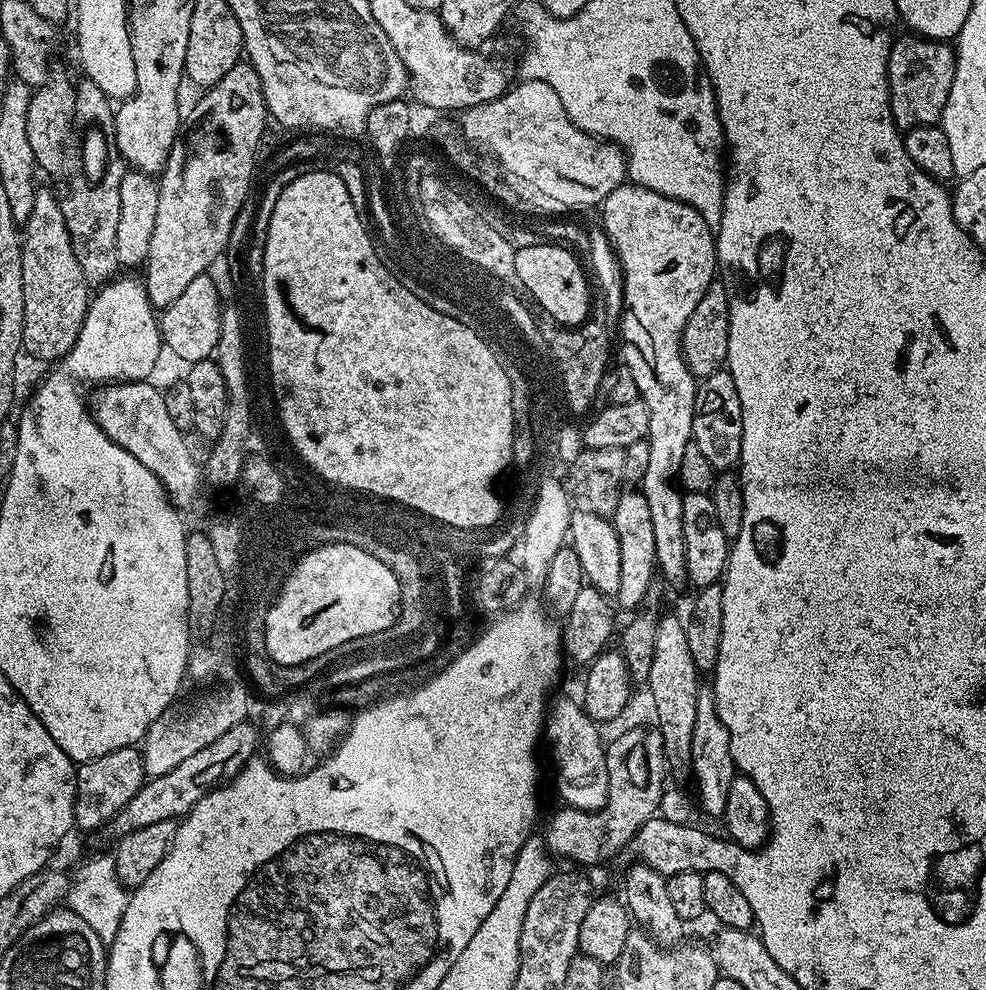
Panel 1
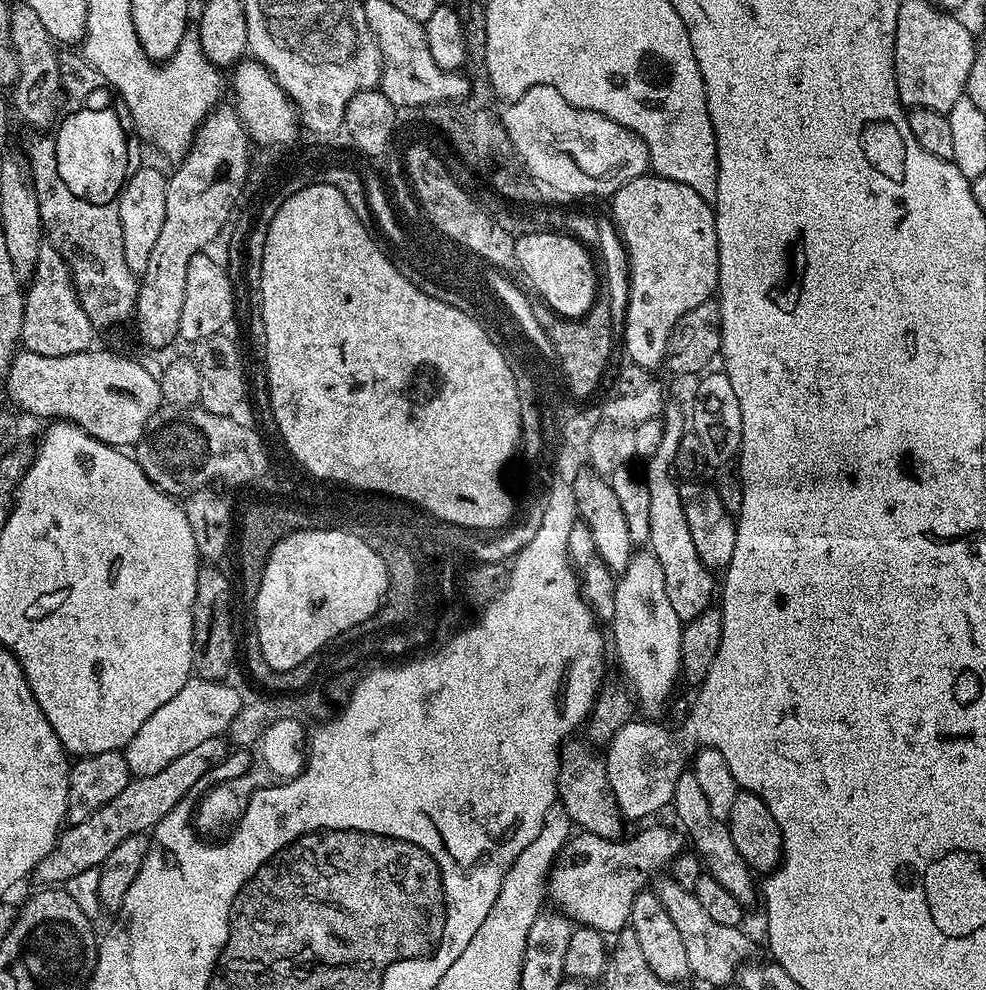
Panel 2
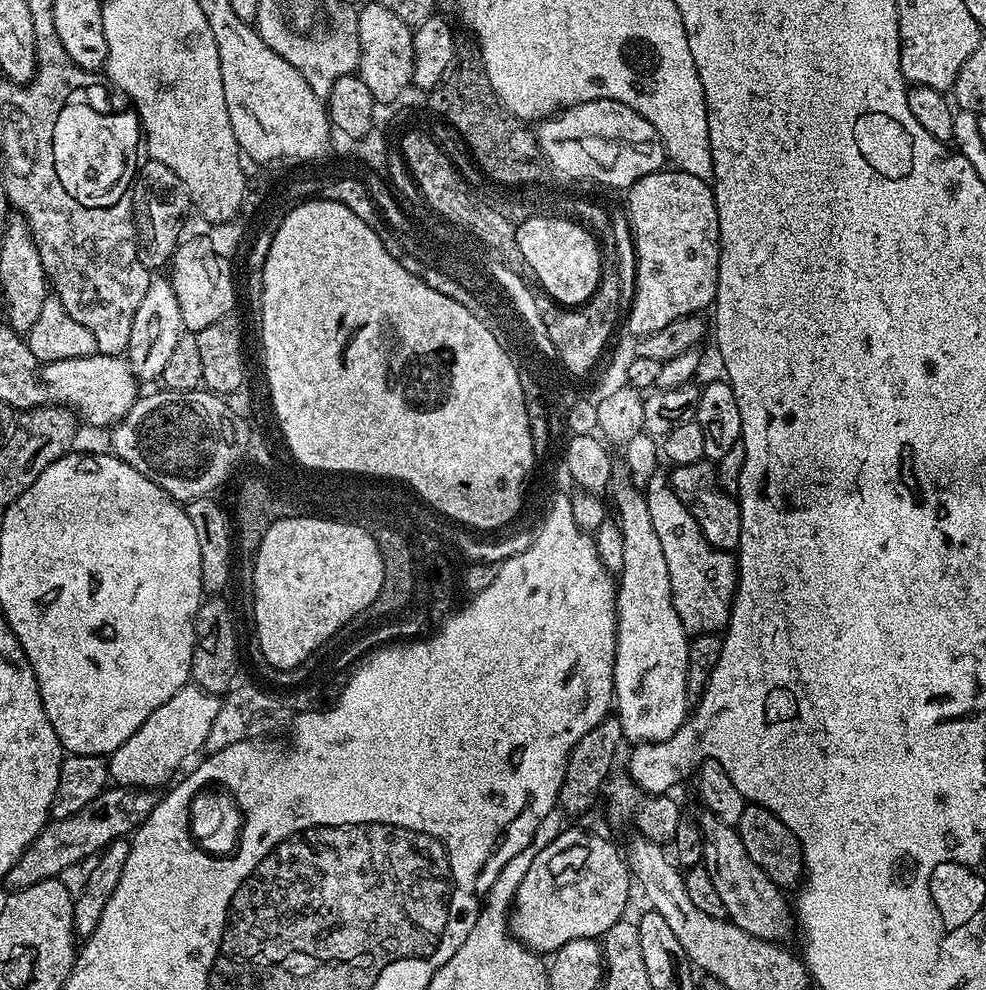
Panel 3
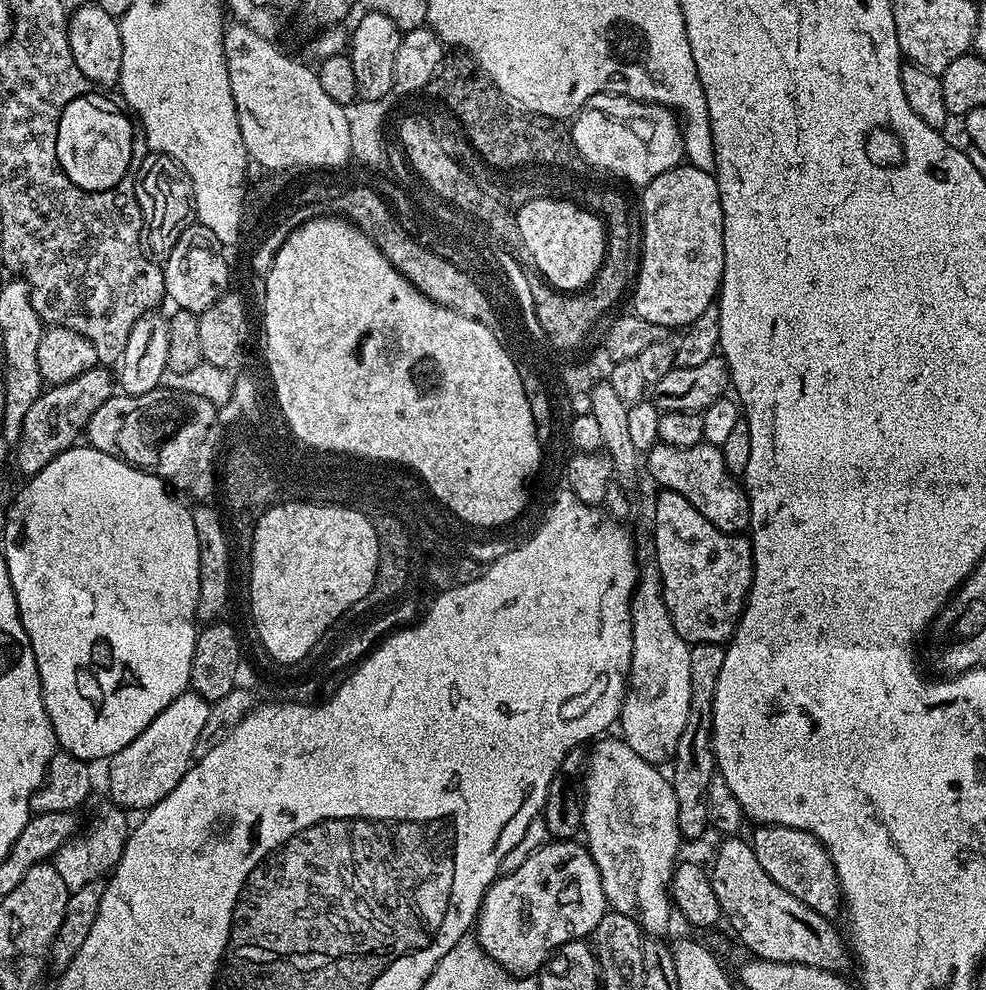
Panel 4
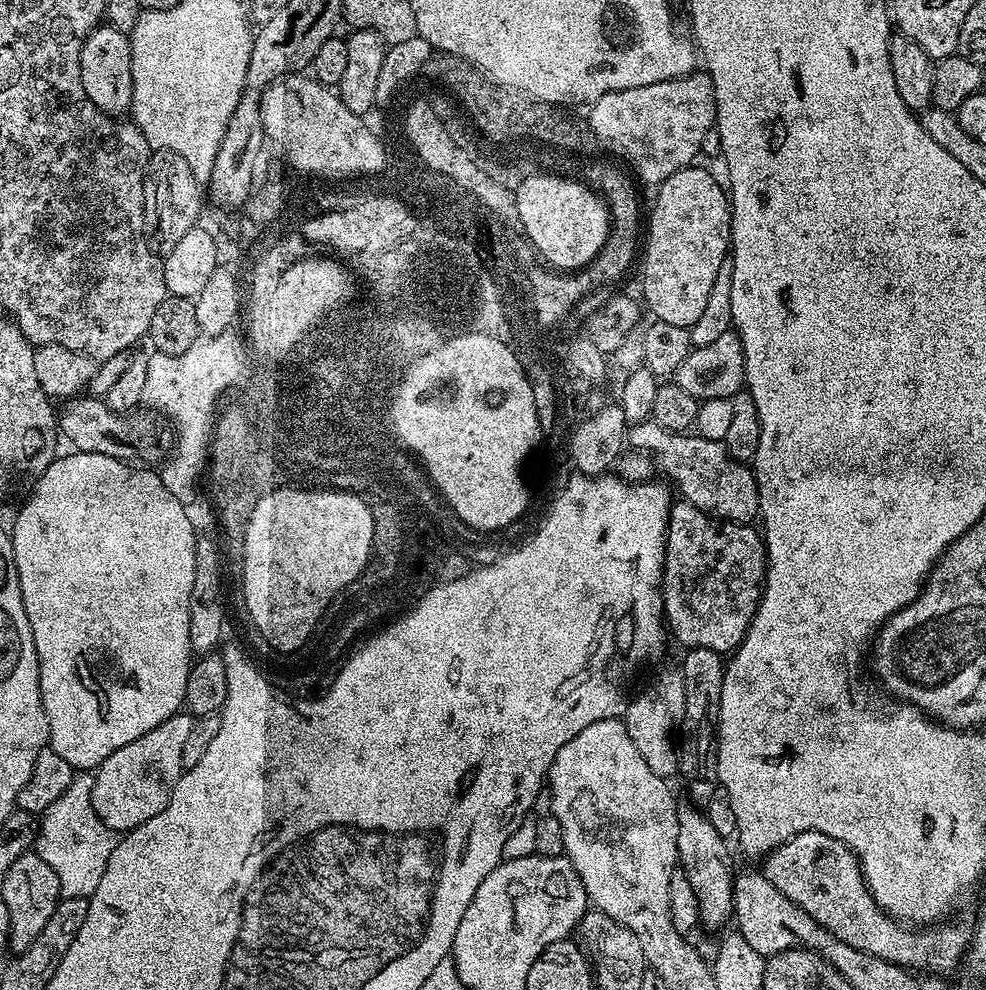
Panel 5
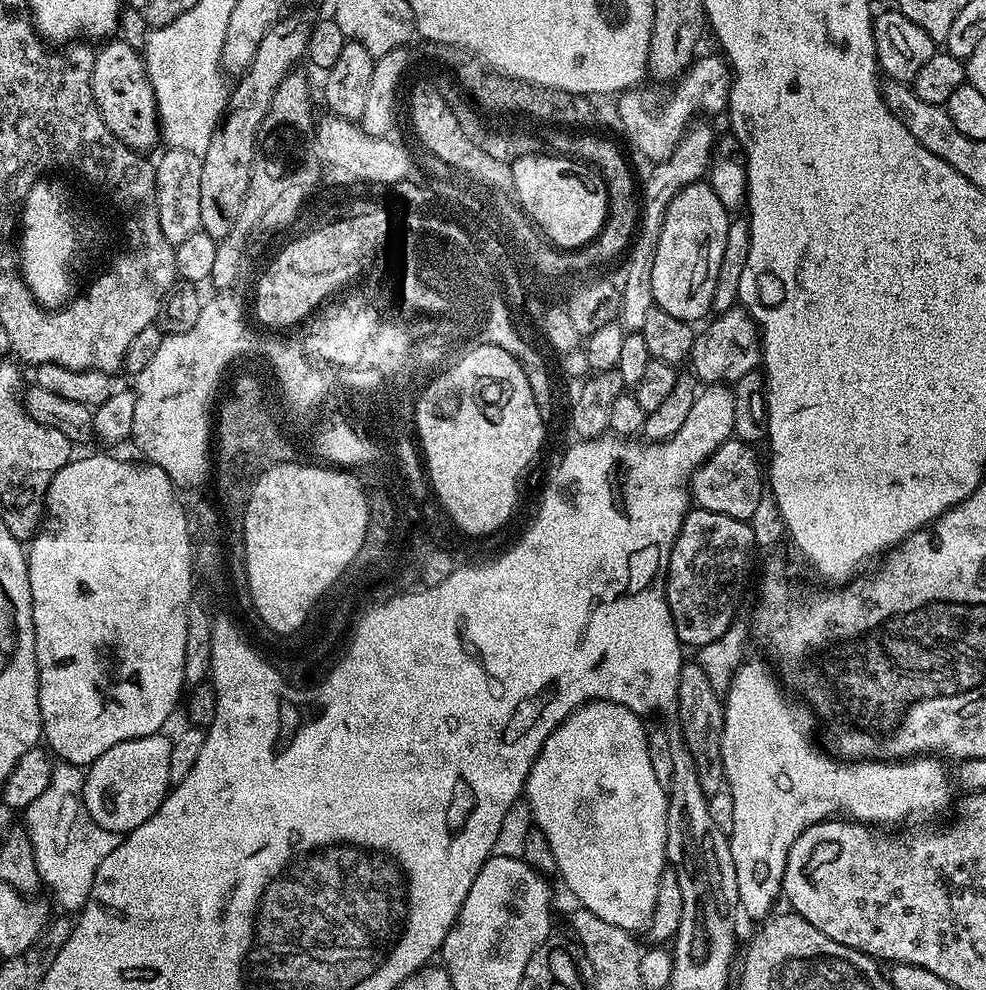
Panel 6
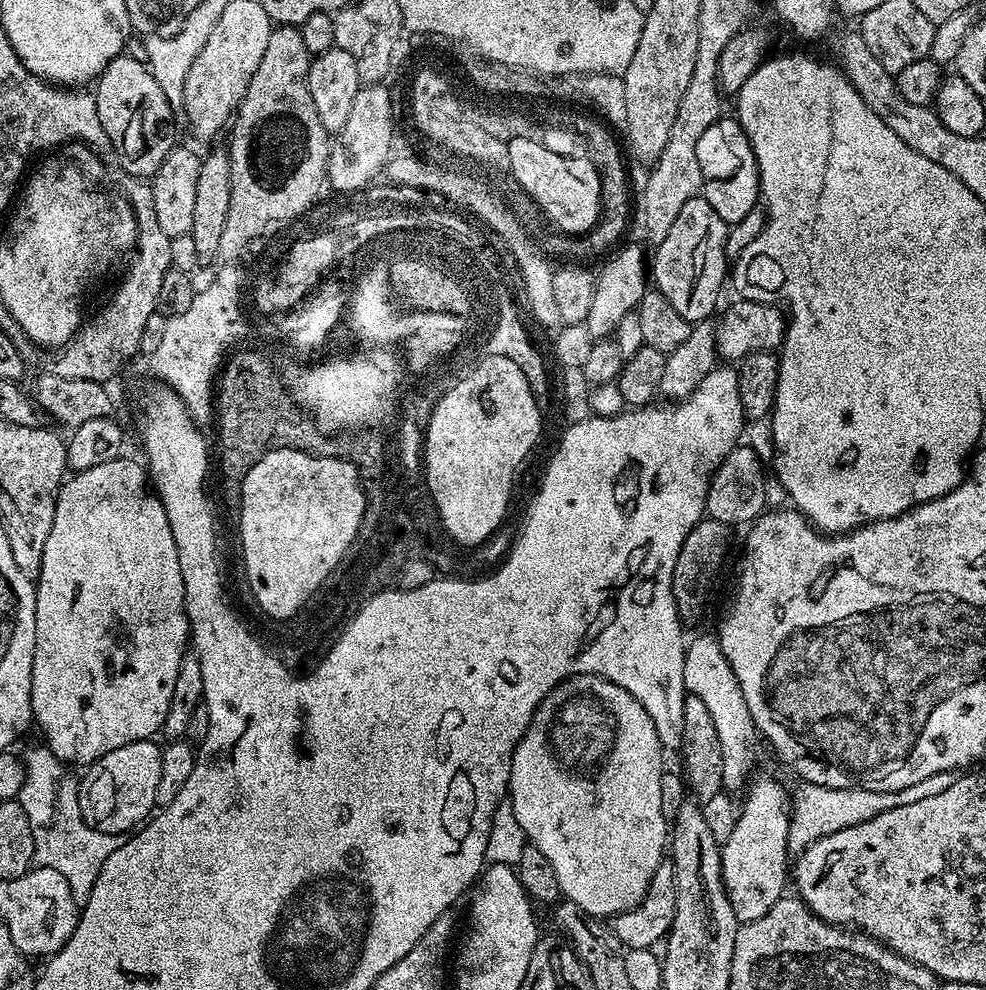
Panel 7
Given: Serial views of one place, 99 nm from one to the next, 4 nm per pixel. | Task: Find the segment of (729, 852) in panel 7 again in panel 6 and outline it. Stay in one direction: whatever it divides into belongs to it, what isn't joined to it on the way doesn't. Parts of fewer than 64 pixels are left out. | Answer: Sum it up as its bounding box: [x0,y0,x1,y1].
[719,659,948,922]

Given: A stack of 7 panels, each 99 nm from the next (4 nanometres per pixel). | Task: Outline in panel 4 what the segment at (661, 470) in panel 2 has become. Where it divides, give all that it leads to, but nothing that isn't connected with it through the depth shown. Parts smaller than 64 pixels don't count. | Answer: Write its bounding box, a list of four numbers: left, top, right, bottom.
[652,491,754,645]

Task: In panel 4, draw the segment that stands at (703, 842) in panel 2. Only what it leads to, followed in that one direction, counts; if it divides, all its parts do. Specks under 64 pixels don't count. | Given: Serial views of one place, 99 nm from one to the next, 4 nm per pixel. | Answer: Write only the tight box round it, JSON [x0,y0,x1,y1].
[710,836,852,974]

